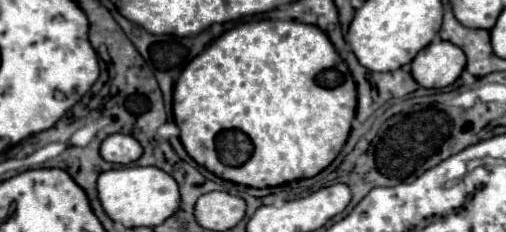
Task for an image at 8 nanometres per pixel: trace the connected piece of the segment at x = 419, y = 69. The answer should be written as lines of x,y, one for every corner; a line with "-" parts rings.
434,40
412,60
412,76
424,88
444,88
458,80
466,66
466,56
456,44

